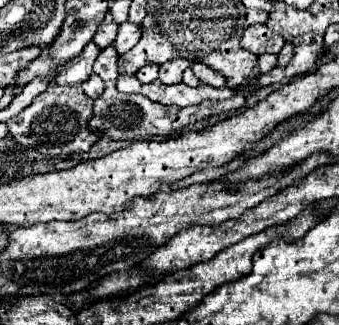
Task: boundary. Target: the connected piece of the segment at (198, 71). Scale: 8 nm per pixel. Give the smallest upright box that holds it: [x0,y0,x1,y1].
[191,62,227,86]

